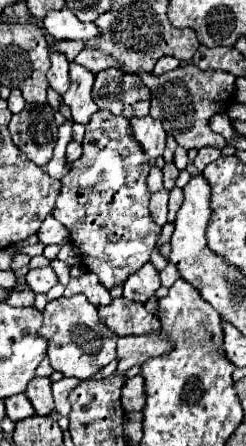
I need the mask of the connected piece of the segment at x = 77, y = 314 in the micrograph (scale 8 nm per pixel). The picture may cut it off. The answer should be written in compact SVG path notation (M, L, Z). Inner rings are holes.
M77 294L73 298L59 298L47 302L43 310L43 326L39 334L49 340L49 360L53 370L61 372L63 376L75 376L87 380L97 370L107 366L111 360L117 358L115 352L115 334L99 320L97 308L83 296Z

